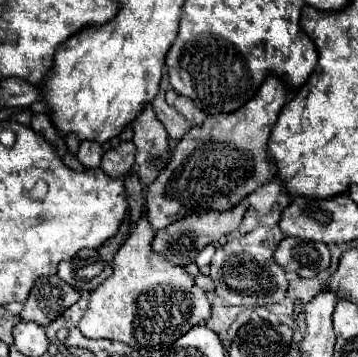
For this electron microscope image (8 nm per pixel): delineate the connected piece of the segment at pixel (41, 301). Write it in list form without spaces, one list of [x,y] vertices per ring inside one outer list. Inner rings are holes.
[[[57,275],[37,279],[27,301],[23,303],[21,319],[39,325],[49,325],[55,321],[67,307],[71,307],[81,297],[71,285],[63,283]]]

